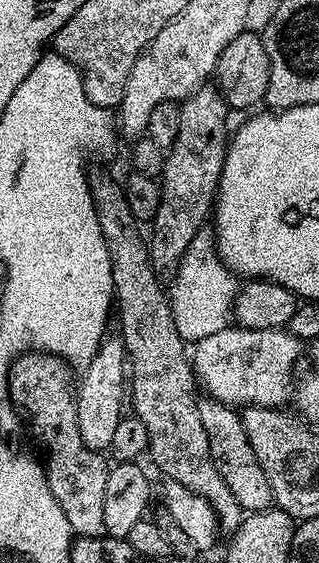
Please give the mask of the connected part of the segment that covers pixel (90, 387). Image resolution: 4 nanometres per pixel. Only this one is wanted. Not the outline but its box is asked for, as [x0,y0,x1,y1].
[76,335,128,450]

